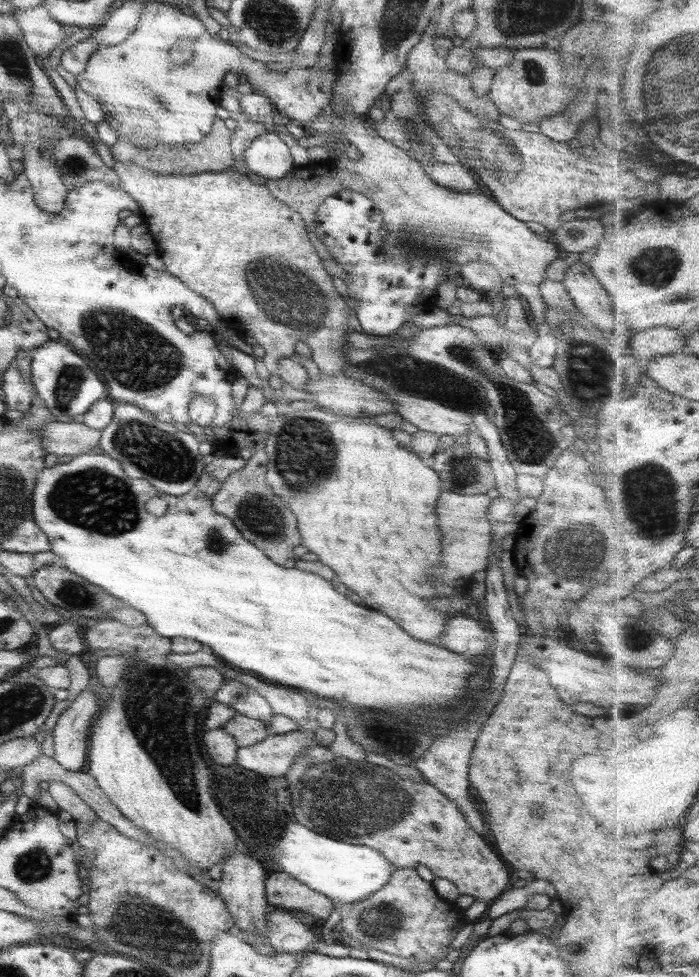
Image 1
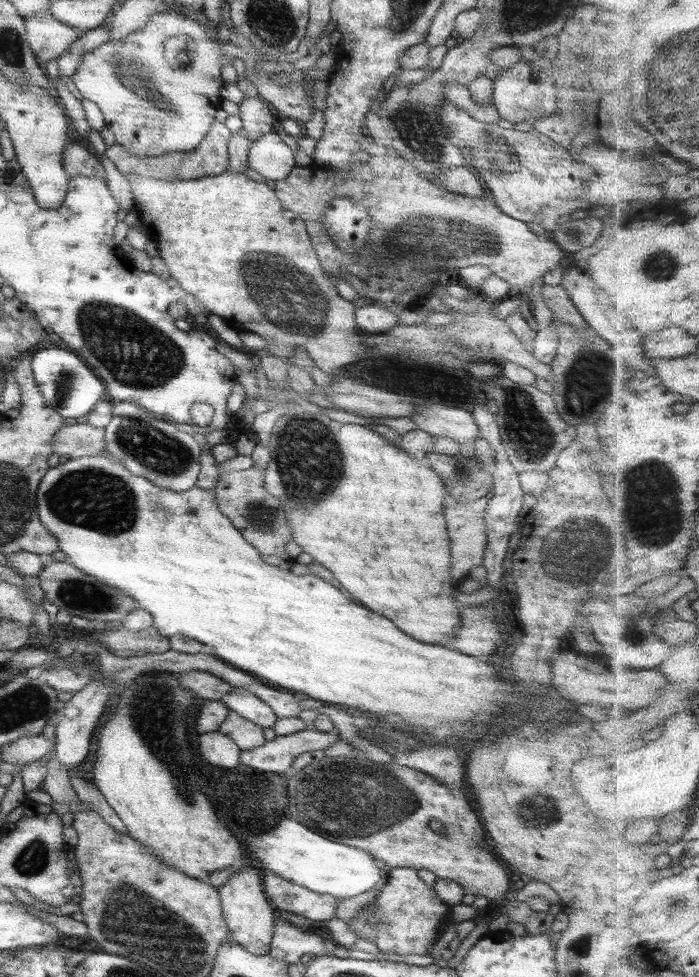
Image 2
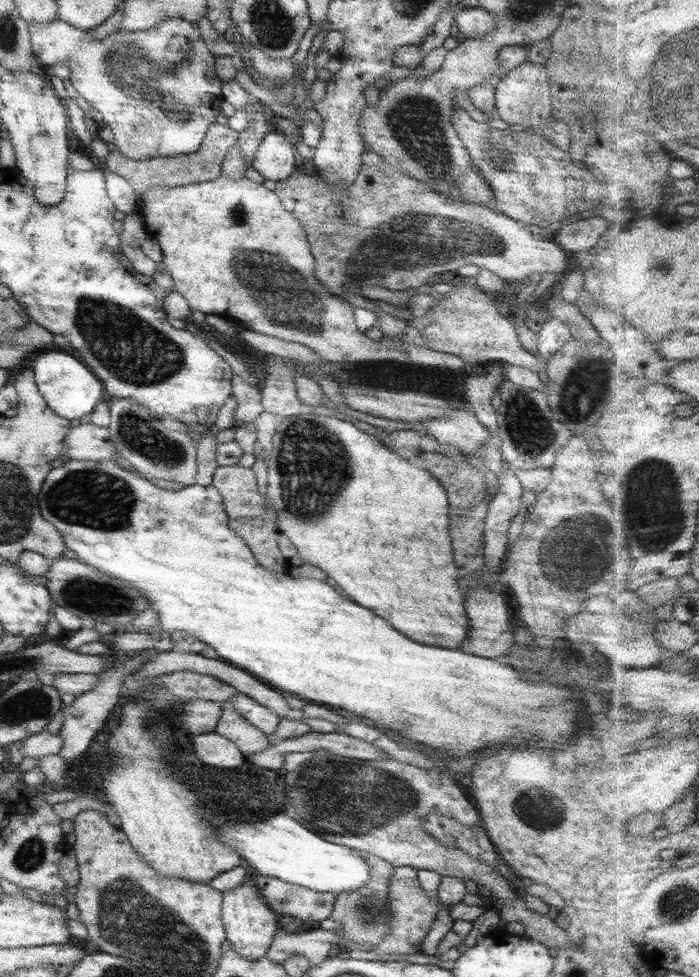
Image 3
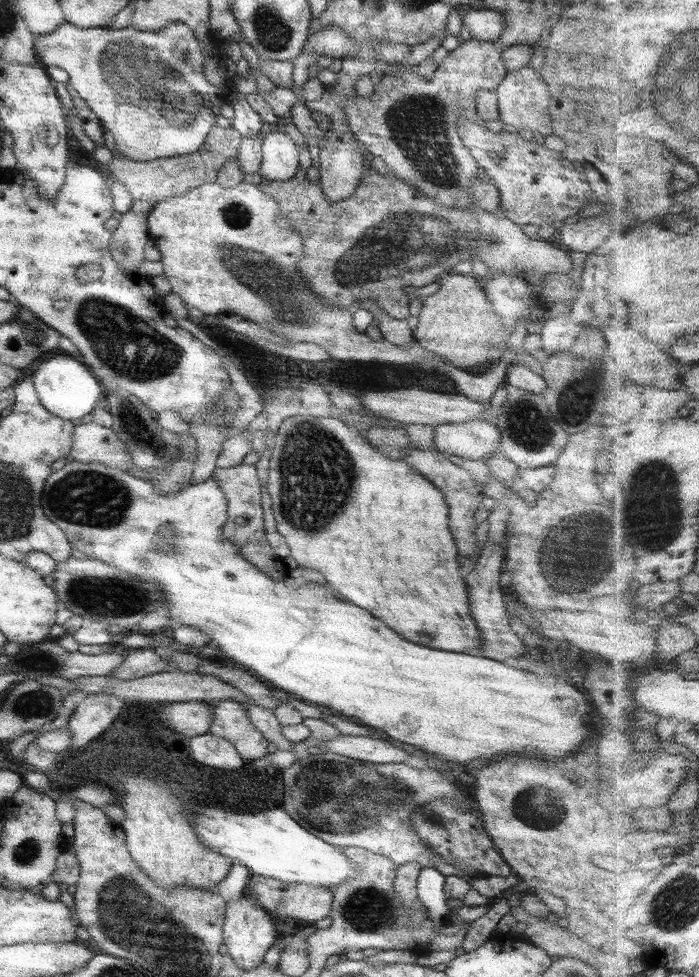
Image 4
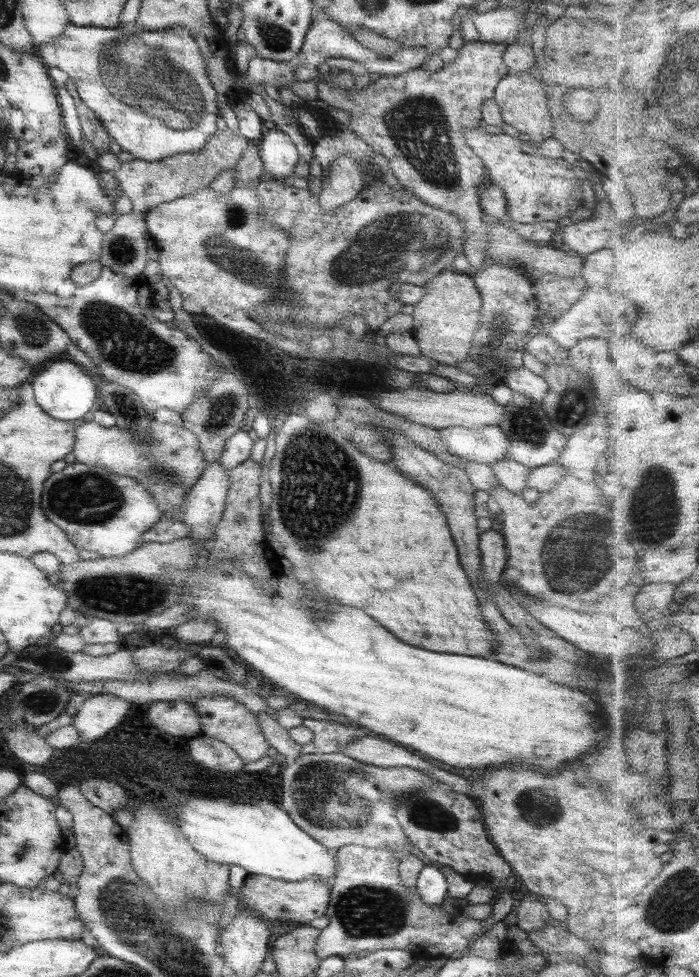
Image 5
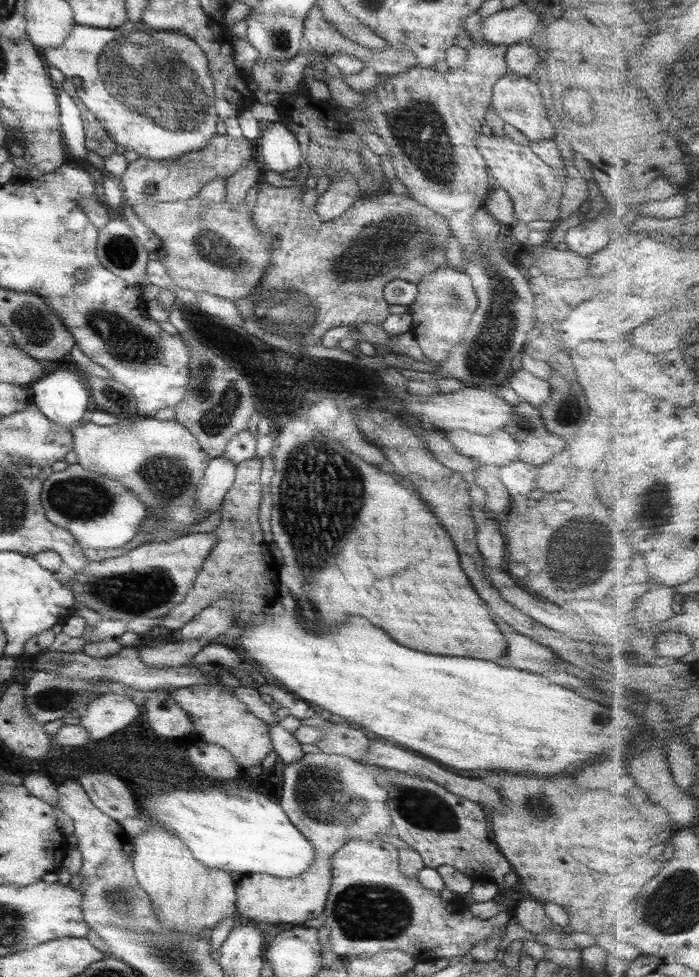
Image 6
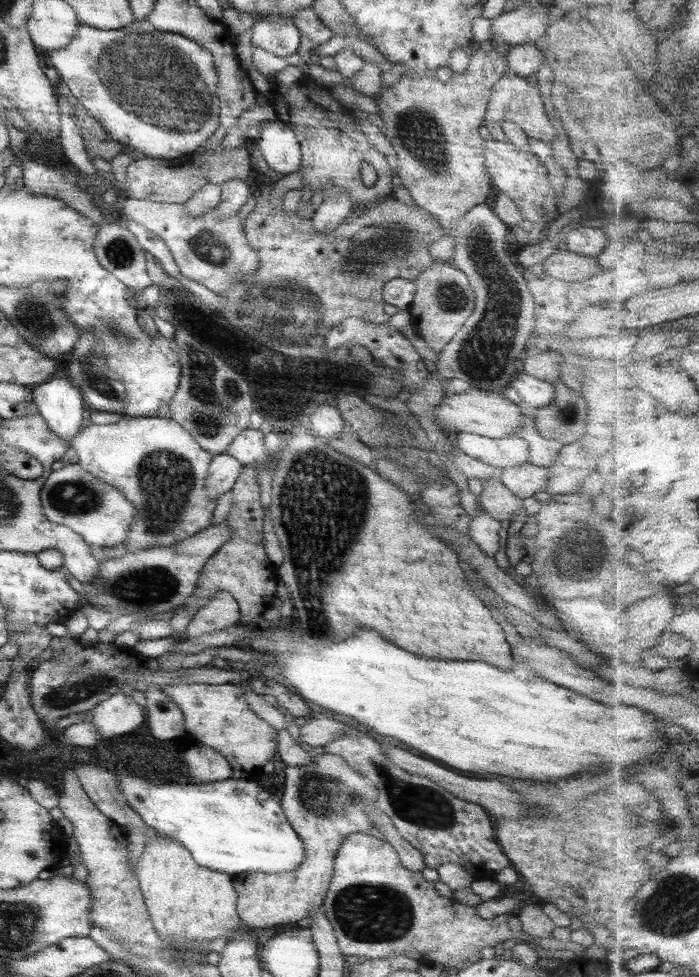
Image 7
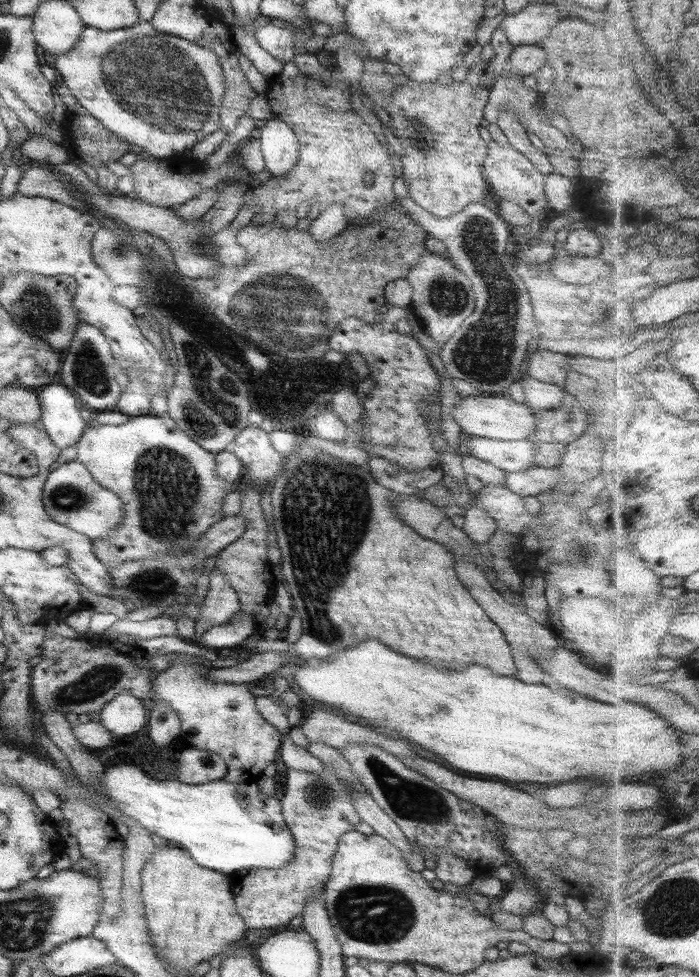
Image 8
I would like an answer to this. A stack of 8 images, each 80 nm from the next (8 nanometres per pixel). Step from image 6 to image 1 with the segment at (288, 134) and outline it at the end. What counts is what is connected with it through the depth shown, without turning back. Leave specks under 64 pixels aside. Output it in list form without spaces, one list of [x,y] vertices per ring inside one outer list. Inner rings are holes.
[[[265,132],[245,147],[242,160],[249,172],[269,180],[278,180],[292,169],[288,146],[278,133]]]

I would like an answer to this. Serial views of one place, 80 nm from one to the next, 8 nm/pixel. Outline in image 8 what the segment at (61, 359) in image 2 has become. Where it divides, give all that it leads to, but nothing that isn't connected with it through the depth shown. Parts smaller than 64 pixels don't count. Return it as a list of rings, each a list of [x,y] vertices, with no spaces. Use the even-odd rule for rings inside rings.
[[[50,383],[37,391],[40,406],[40,423],[49,441],[59,451],[73,447],[86,428],[79,416],[79,404],[70,388]]]

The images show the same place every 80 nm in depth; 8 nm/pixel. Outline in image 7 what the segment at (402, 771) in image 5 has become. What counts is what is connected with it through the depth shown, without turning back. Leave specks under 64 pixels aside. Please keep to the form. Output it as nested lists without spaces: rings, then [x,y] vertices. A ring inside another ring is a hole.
[[[311,754],[311,760],[303,766],[287,766],[284,770],[283,793],[279,804],[286,821],[291,825],[295,834],[301,839],[304,856],[296,869],[286,873],[248,873],[240,877],[234,877],[231,882],[236,893],[236,914],[244,929],[271,928],[278,925],[296,924],[297,920],[309,917],[315,909],[319,909],[328,889],[332,877],[332,864],[335,853],[343,840],[351,833],[367,834],[372,826],[368,819],[368,812],[374,811],[376,790],[375,787],[362,776],[359,776],[339,756],[332,754]]]

